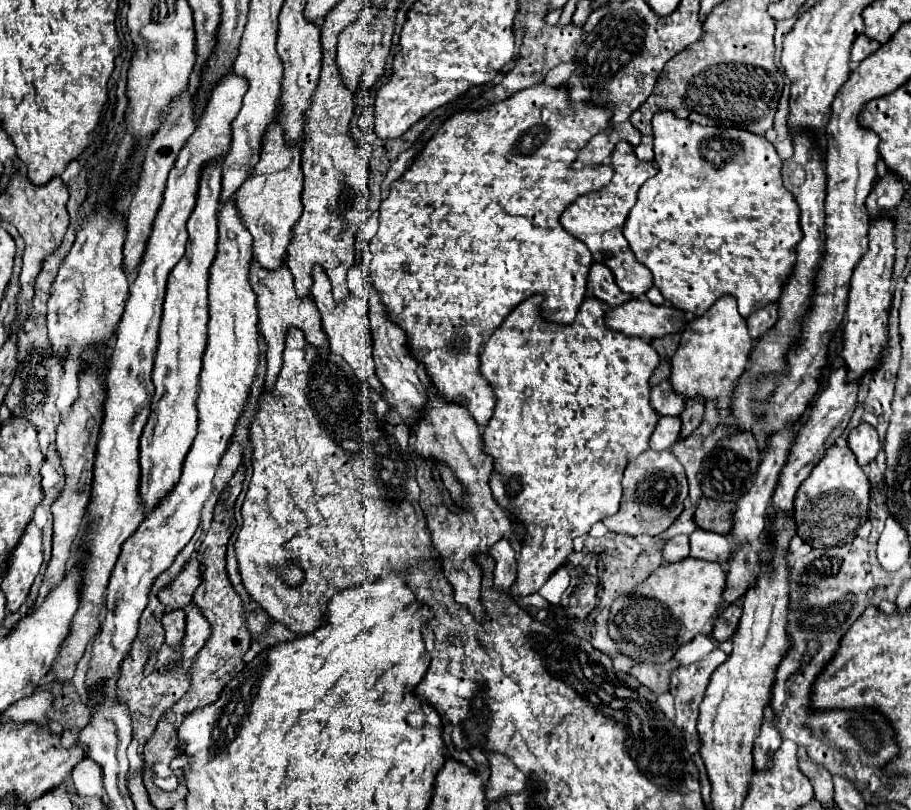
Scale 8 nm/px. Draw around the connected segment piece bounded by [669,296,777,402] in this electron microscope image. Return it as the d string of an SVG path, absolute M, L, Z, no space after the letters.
M733 296L719 298L703 316L695 318L681 332L681 346L671 358L669 382L673 390L685 398L699 398L703 402L729 398L733 394L733 384L737 384L741 372L745 370L753 340L757 336L763 336L767 328L773 328L773 324L777 324L775 302L753 312L747 318L745 326L745 318L741 318L741 314L737 312L737 302L733 300Z

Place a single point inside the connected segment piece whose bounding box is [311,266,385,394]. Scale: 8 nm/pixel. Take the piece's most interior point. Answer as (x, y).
(346, 323)

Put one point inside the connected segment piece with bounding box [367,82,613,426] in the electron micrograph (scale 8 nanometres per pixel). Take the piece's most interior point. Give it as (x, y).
(471, 230)

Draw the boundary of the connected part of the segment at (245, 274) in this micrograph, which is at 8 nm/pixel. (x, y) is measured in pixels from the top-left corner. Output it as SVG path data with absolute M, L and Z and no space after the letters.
M227 200L219 212L219 242L213 268L209 268L209 324L207 324L207 348L203 354L203 370L199 378L199 432L185 458L177 488L173 488L153 512L145 516L135 534L123 544L119 560L113 568L107 586L107 614L101 622L99 638L93 640L89 670L85 676L87 704L99 702L95 692L121 670L121 660L129 654L129 648L137 636L141 612L147 606L147 594L153 580L173 564L175 556L191 540L197 530L203 502L213 492L213 476L223 458L229 438L235 430L235 422L243 412L249 386L257 370L259 356L259 316L257 298L249 286L249 262L251 262L251 234L243 228L243 220L237 212L235 200Z

